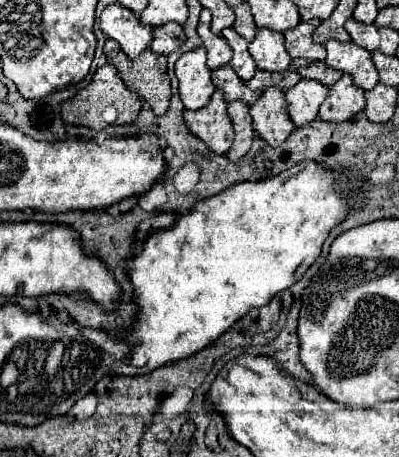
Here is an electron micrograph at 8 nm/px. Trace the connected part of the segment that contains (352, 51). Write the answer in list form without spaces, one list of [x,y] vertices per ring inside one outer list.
[[[328,40],[324,44],[328,56],[326,64],[344,74],[350,74],[354,86],[362,90],[372,90],[378,84],[378,72],[370,60],[370,52],[358,48],[354,42],[336,42]]]

